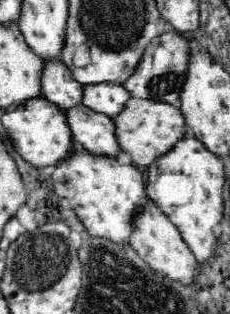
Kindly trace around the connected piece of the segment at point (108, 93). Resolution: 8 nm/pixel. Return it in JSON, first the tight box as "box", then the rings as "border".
{"box":[80,81,130,118],"border":[[[114,81],[83,83],[81,93],[80,103],[112,118],[123,109],[124,101],[130,98],[130,93],[122,84]]]}

